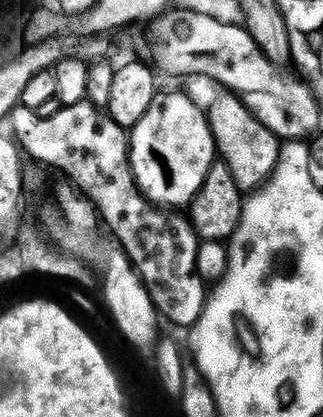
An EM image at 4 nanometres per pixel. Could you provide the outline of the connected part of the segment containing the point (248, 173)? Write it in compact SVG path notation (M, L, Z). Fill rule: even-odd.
M220 93L214 105L206 111L206 116L217 154L234 175L240 189L250 193L263 186L280 160L282 145L276 134L257 120L253 110L237 94Z

